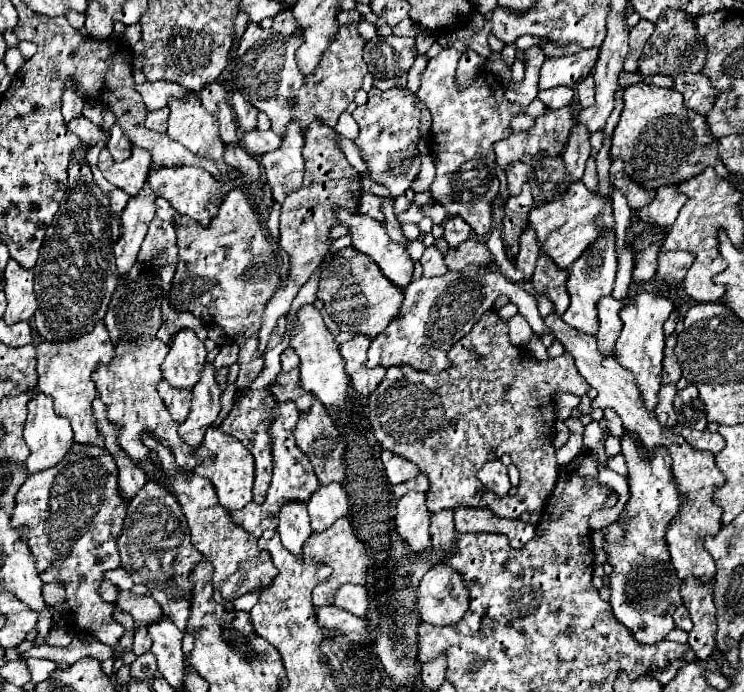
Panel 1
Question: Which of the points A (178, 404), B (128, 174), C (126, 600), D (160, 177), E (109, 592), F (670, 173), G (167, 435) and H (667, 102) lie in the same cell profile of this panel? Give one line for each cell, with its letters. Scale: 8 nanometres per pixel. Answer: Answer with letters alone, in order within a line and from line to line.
A
B
C
D
E
F H
G

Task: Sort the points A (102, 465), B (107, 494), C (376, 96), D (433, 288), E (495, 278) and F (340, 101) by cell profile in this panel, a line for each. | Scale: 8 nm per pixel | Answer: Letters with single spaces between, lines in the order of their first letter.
A B
C
D E
F

